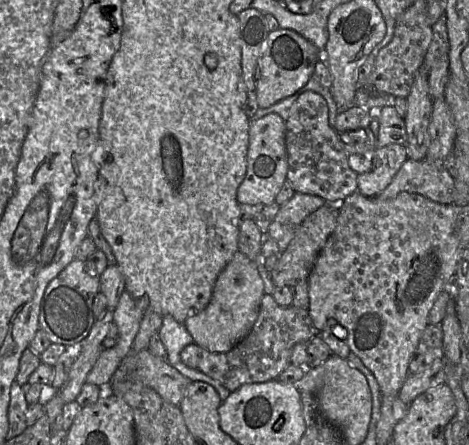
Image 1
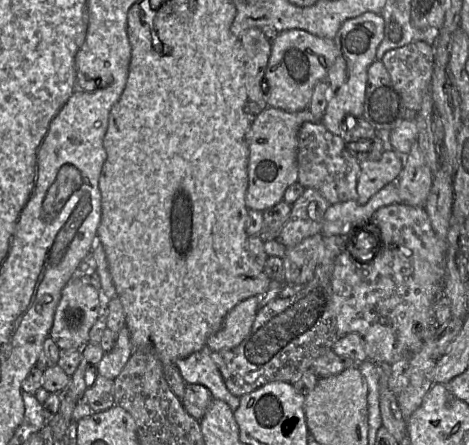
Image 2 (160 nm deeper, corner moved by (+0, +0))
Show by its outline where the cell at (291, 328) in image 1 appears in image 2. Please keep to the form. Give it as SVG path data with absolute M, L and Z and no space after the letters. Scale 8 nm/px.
M364 226L362 230L357 231L351 239L341 235L325 237L325 251L322 261L317 266L313 279L307 283L302 290L295 296L289 298L276 298L259 309L255 322L248 336L240 345L229 350L215 351L211 353L211 359L217 365L226 387L234 396L238 398L249 394L256 389L275 381L283 381L293 383L304 372L310 370L313 362L324 355L327 351L332 350L334 344L339 339L336 328L336 319L334 317L334 309L332 305L332 274L335 266L336 258L345 250L352 249L352 253L356 258L357 255L354 247L350 247L349 240L353 240L354 244L359 243L359 239L365 235L370 228Z

